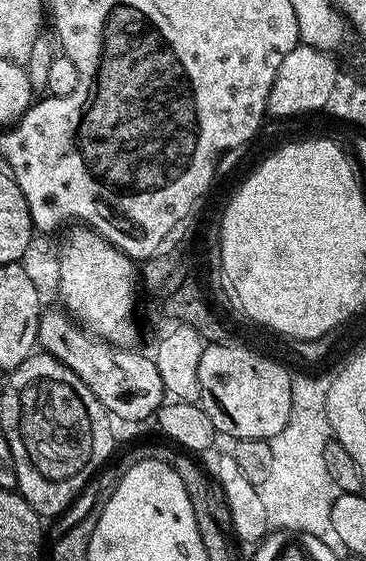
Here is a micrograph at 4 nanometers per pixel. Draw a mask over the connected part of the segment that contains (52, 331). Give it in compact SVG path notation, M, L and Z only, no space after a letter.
M44 308L39 314L38 348L55 357L106 407L112 418L123 421L143 421L160 412L165 404L163 380L154 360L131 347L116 347L87 332L70 313L62 308Z

